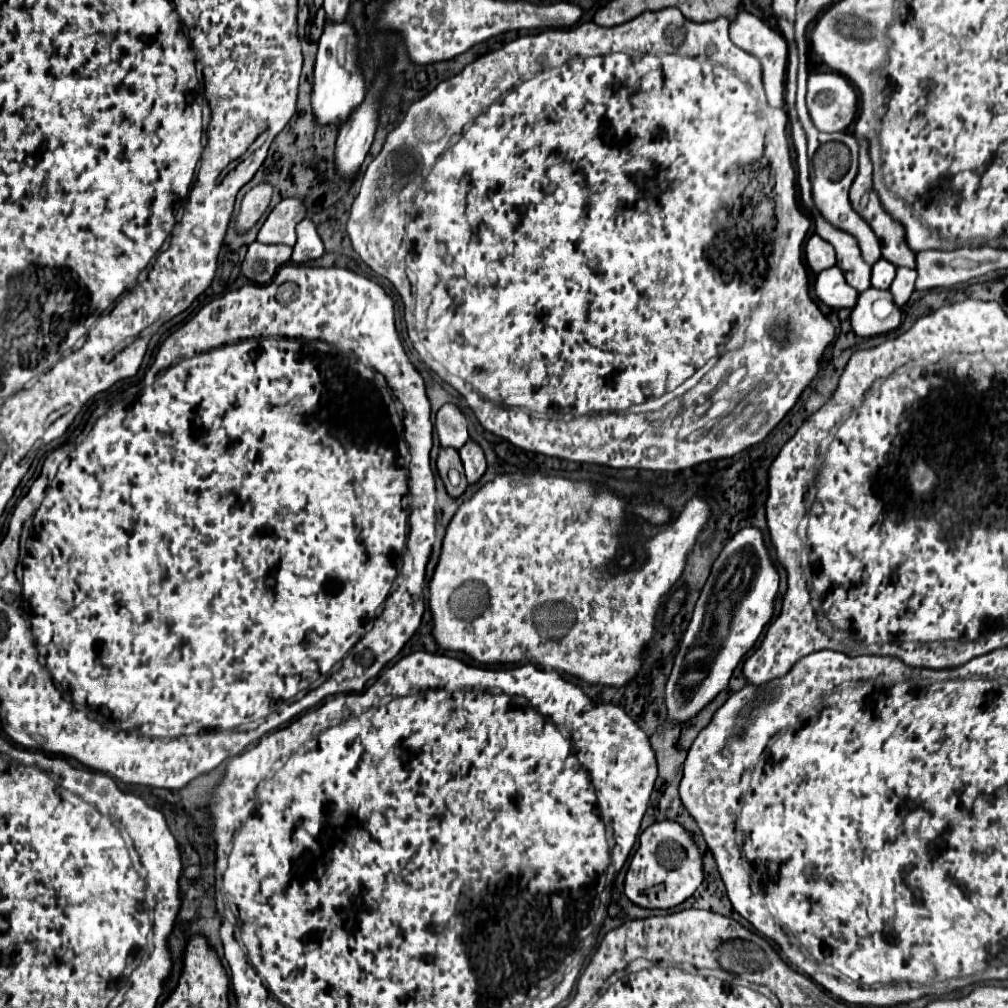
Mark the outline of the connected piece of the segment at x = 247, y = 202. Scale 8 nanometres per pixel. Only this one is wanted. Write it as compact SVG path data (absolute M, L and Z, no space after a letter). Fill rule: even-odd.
M260 183L250 193L246 193L240 205L240 213L236 217L236 233L248 233L258 223L258 219L268 209L270 197L272 197L272 187L266 183Z

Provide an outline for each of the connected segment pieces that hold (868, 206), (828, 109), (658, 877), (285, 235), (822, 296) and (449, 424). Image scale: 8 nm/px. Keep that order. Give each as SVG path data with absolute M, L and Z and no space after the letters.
M868 139L860 141L860 167L858 167L858 175L856 175L856 179L852 183L852 189L850 189L850 201L852 201L854 209L864 217L864 221L880 237L880 241L882 241L882 257L888 259L890 263L894 263L896 267L914 269L916 267L916 253L906 243L904 227L884 211L884 207L880 203L880 197L878 197L878 193L872 187L872 161L870 161L870 155L868 155Z
M816 73L808 79L806 105L818 129L826 133L844 131L856 119L858 93L838 73Z
M662 821L650 825L640 835L640 847L630 859L626 873L624 893L638 907L672 909L690 899L702 879L702 855L698 845L692 841L692 835L674 821Z
M284 199L278 203L268 219L264 221L258 241L260 243L284 243L294 245L296 243L296 225L308 217L306 205L302 199Z
M830 267L830 269L824 269L822 273L818 273L814 289L816 289L818 299L834 309L842 309L842 307L852 309L860 295L854 287L850 287L846 283L840 267Z
M452 403L444 405L438 413L436 413L436 431L438 431L438 439L440 439L440 447L452 447L456 451L460 451L466 441L468 441L468 429L466 429L466 419L460 413L460 409Z

